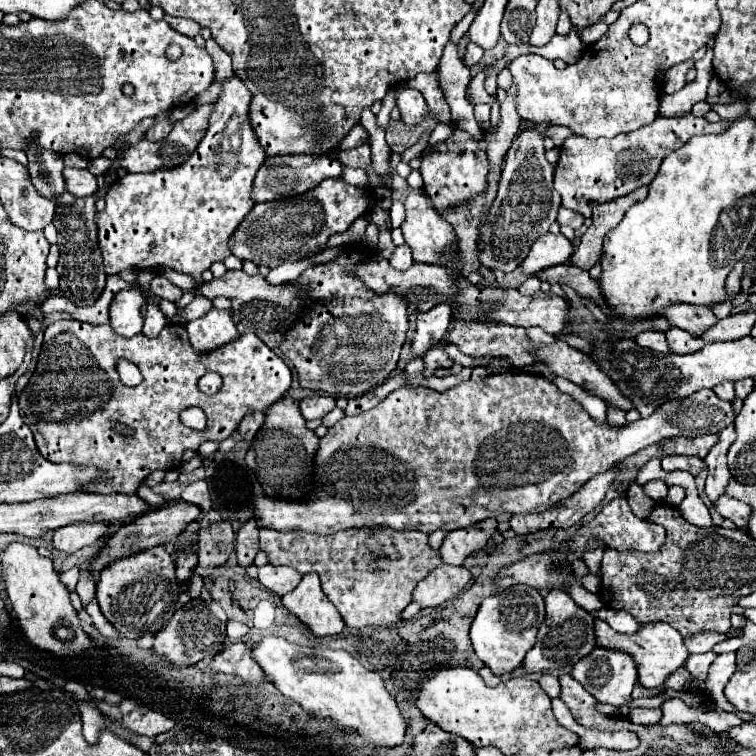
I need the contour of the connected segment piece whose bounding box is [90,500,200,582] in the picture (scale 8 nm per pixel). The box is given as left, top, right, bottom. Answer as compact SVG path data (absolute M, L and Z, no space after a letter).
M170 500L168 504L164 504L164 506L160 506L160 508L154 508L154 510L150 510L148 514L142 514L142 516L138 516L138 518L132 520L132 522L126 522L126 524L108 540L110 546L104 546L102 552L100 552L100 556L98 556L94 562L90 562L90 572L92 572L94 580L98 582L98 572L100 572L106 564L118 560L118 558L136 554L136 552L146 550L146 548L152 548L152 546L160 546L160 544L164 544L164 542L174 542L176 536L178 536L192 520L198 520L198 516L200 516L200 508L198 508L198 506L188 504L188 502L182 502L182 500Z

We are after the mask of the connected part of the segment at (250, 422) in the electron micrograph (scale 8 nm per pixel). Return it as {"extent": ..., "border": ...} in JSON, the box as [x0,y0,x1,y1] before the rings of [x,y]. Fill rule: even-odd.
{"extent":[238,412,266,444],"border":[[[252,412],[252,414],[244,416],[244,420],[242,420],[240,426],[238,426],[238,432],[240,432],[242,440],[246,440],[246,442],[250,444],[250,442],[254,440],[256,432],[262,428],[264,420],[266,420],[266,414],[264,414],[264,412]]]}

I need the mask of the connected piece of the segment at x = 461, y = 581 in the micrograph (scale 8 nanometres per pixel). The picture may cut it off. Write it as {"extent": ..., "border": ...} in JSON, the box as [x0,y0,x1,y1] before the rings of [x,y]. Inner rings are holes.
{"extent":[414,564,472,608],"border":[[[440,564],[432,570],[424,580],[418,582],[414,590],[414,600],[422,604],[422,608],[434,608],[448,600],[452,600],[458,592],[470,586],[472,574],[464,566]]]}

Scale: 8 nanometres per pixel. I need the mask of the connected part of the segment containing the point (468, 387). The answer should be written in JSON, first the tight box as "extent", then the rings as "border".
{"extent":[256,368,736,534],"border":[[[516,368],[500,372],[500,374],[490,374],[480,382],[462,382],[446,392],[436,392],[430,388],[400,388],[390,392],[376,408],[366,410],[356,416],[344,416],[338,420],[332,428],[328,428],[326,436],[320,438],[320,450],[316,452],[316,466],[314,466],[314,498],[310,502],[284,502],[284,500],[272,500],[262,496],[260,502],[256,502],[256,522],[260,522],[260,528],[274,528],[274,530],[306,530],[306,532],[316,532],[316,534],[334,534],[340,530],[348,528],[362,528],[362,526],[378,526],[378,528],[392,528],[392,530],[420,530],[420,532],[434,532],[438,528],[442,530],[456,530],[456,528],[468,528],[470,524],[482,522],[486,518],[494,518],[496,514],[510,512],[510,514],[532,514],[532,512],[544,512],[558,500],[564,500],[572,496],[588,478],[596,476],[598,470],[608,470],[608,466],[614,466],[622,462],[624,458],[636,454],[638,450],[662,442],[666,438],[676,438],[676,436],[702,436],[702,434],[716,434],[724,426],[732,424],[736,418],[732,404],[720,400],[714,390],[702,388],[686,398],[676,398],[672,402],[664,402],[652,416],[648,418],[638,418],[636,422],[628,422],[624,426],[612,426],[608,422],[598,424],[588,412],[568,394],[560,392],[550,380],[520,372]]]}

